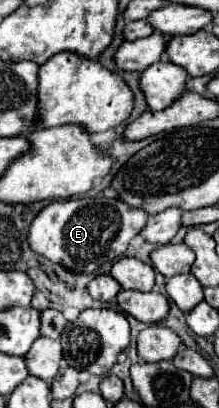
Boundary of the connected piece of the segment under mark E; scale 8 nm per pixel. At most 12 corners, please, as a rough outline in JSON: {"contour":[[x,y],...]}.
{"contour":[[70,198],[32,222],[30,248],[72,272],[118,260],[148,214]]}

